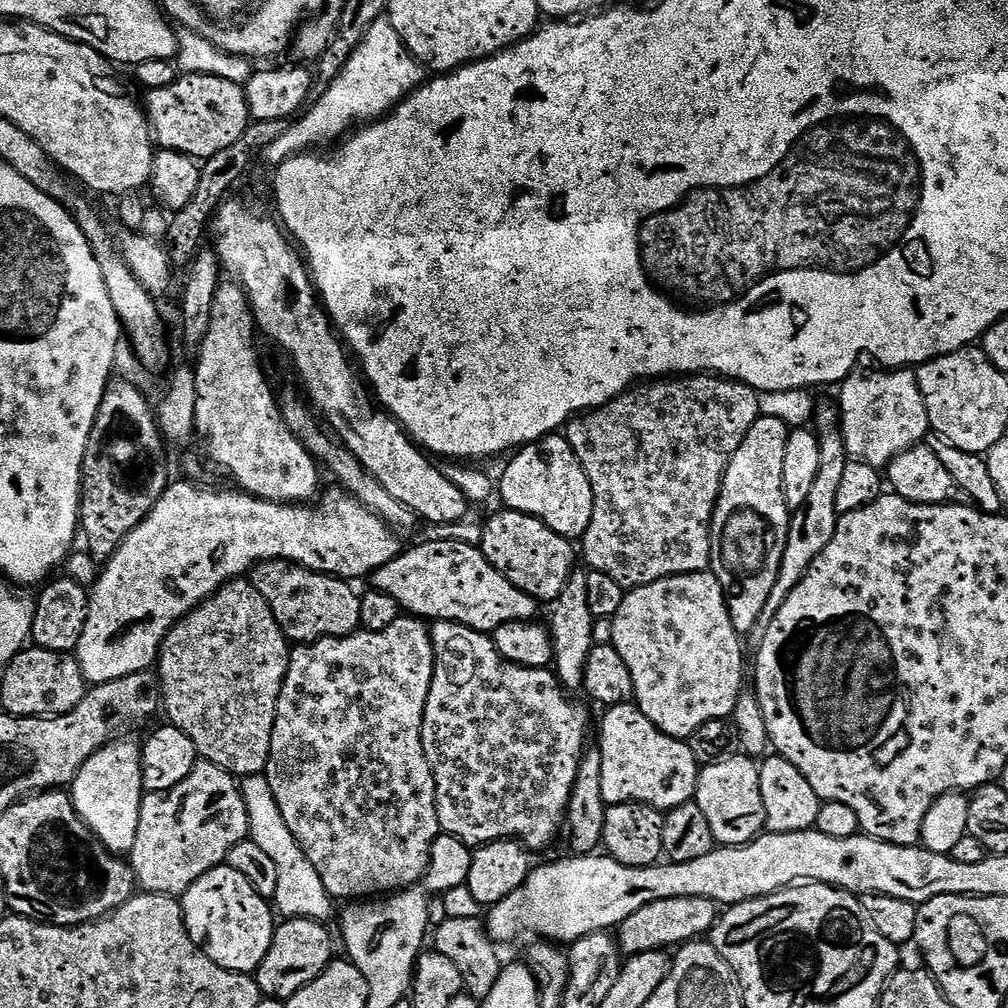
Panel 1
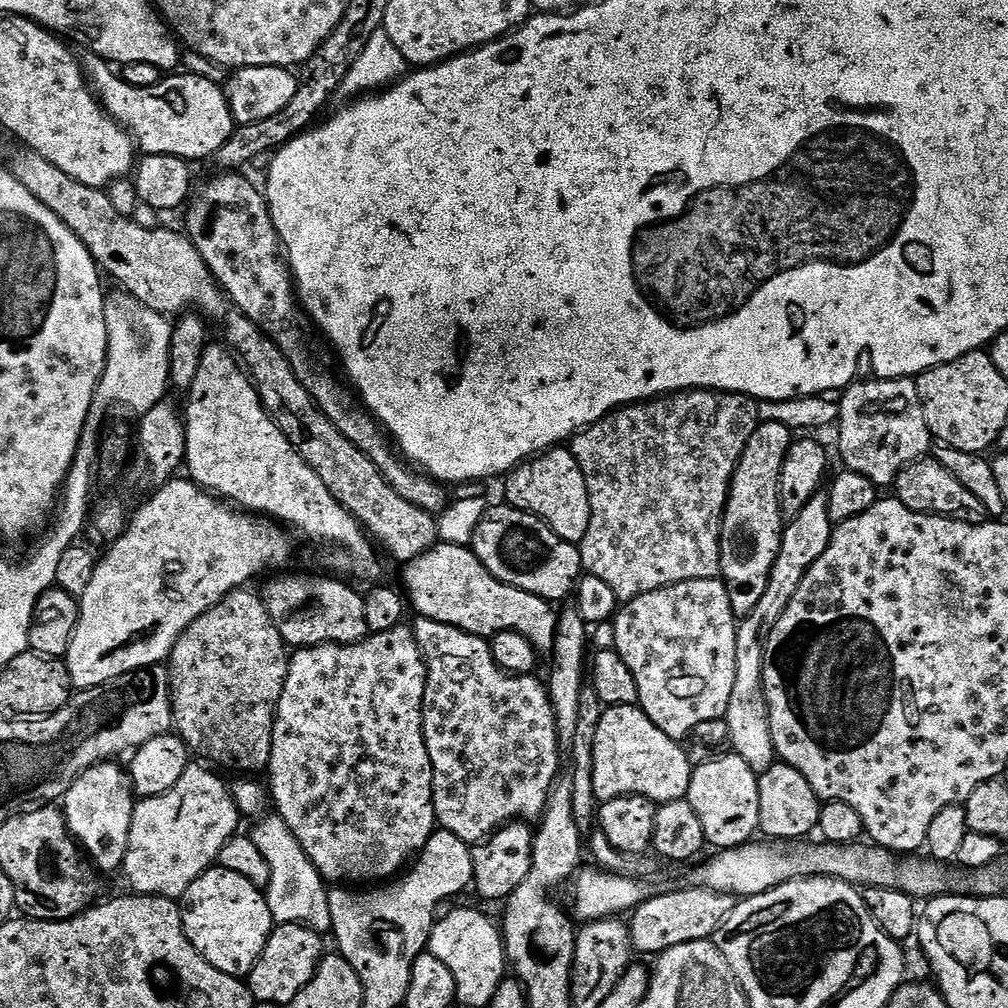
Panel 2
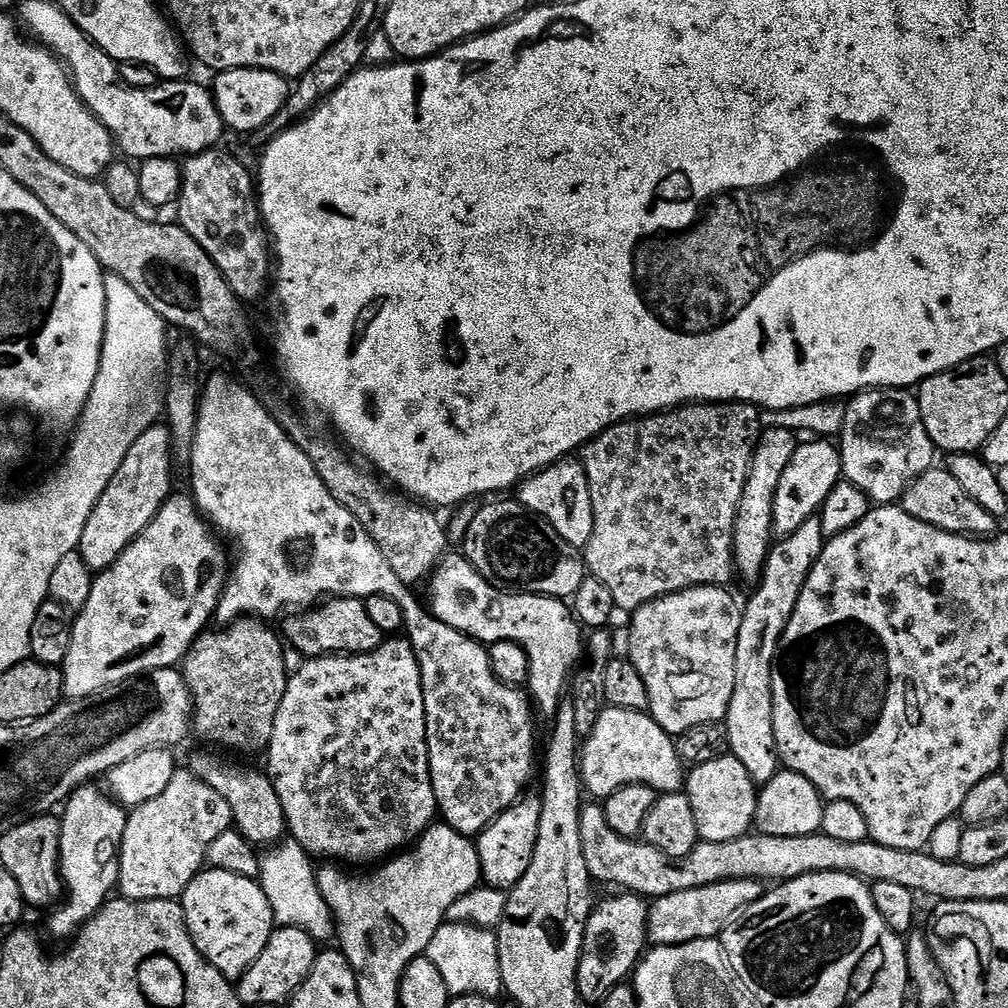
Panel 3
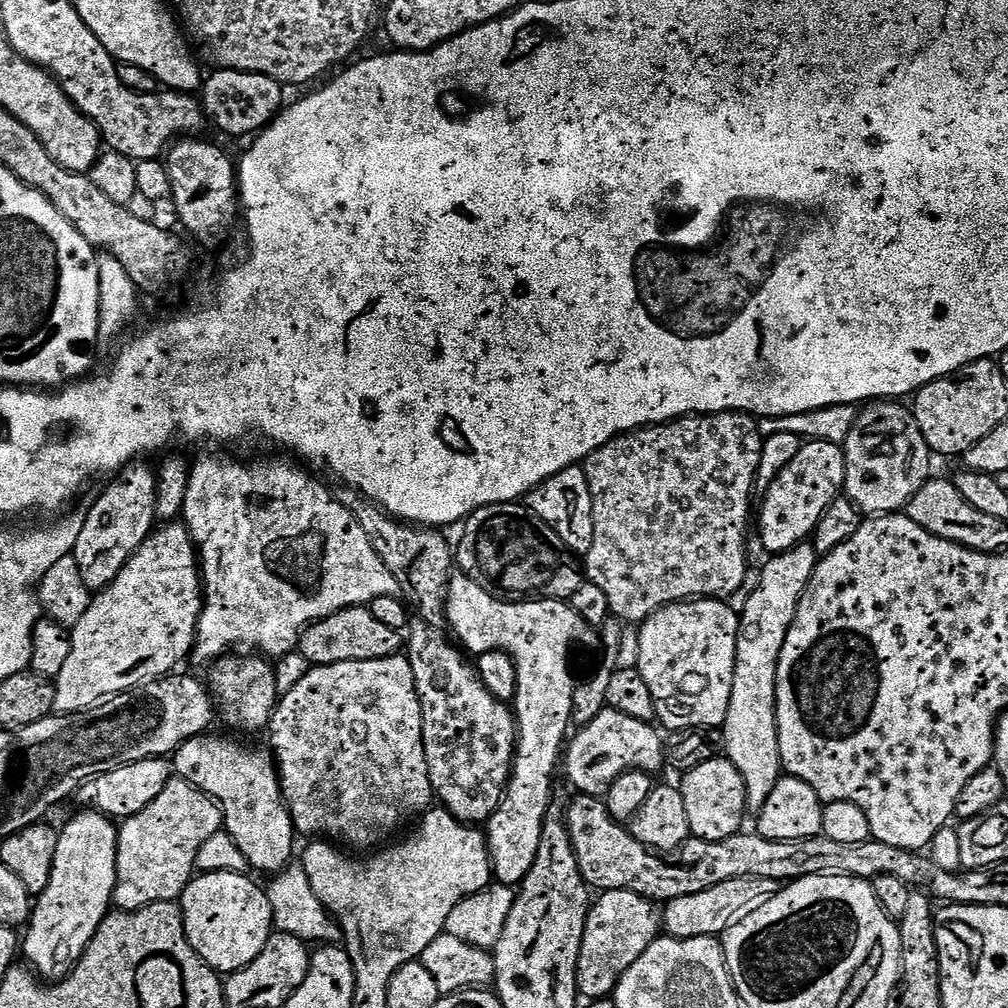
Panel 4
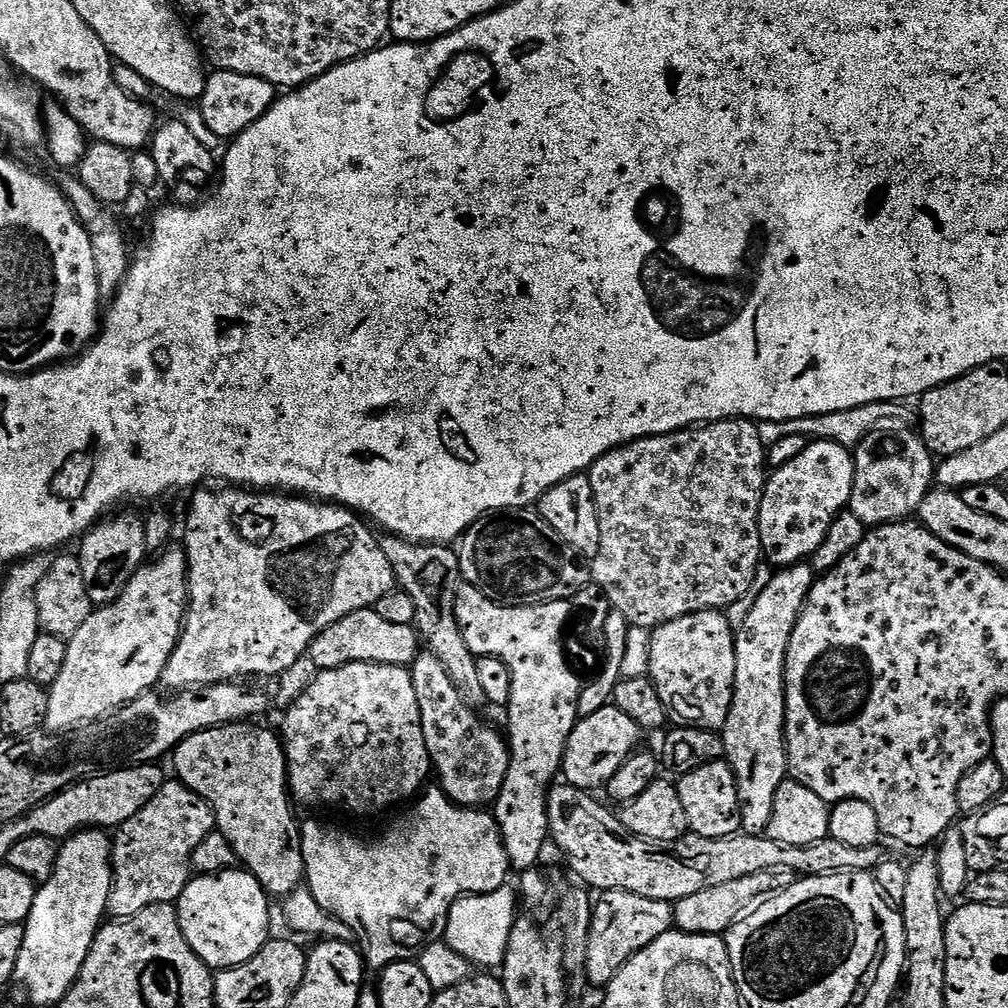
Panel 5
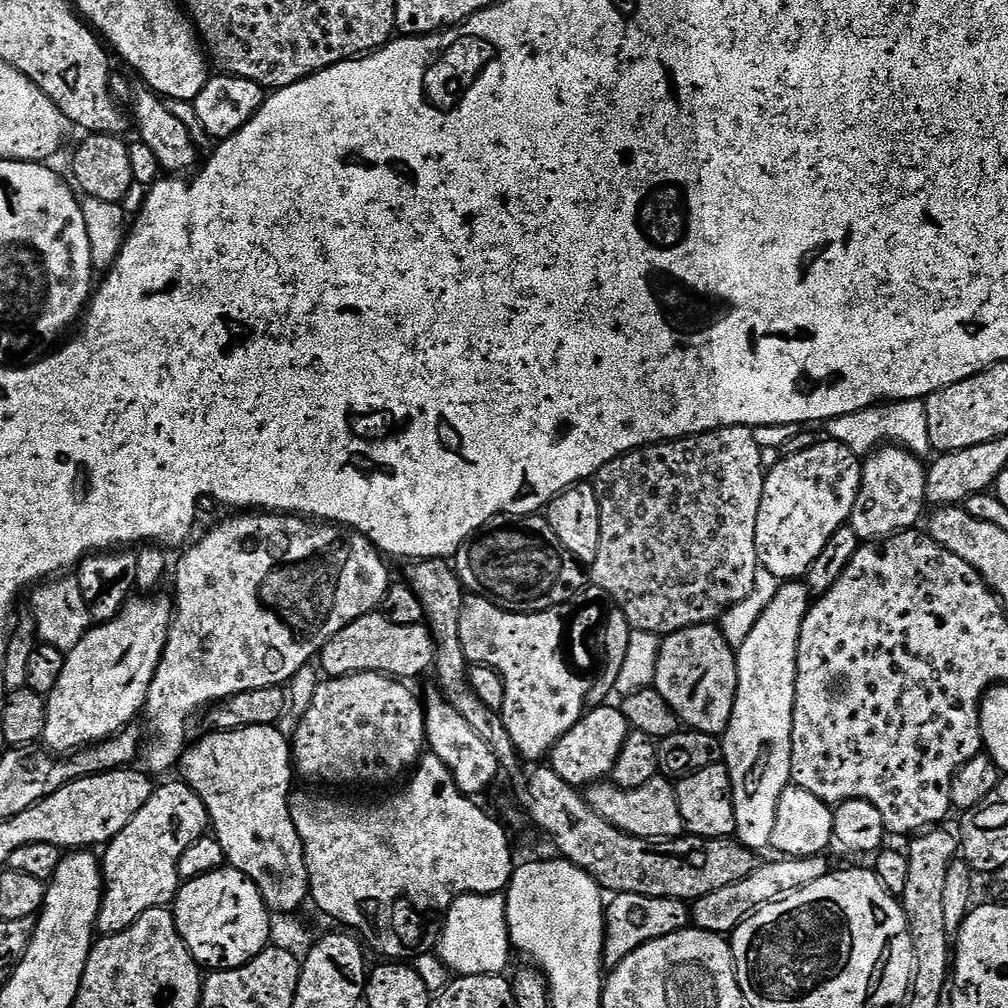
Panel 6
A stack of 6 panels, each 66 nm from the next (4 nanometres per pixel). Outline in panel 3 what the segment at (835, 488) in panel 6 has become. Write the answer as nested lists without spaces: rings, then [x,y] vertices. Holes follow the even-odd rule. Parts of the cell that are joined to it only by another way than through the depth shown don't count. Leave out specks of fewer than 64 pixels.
[[[808,438],[805,441],[805,444],[804,441],[797,443],[794,458],[790,458],[790,463],[782,470],[782,478],[774,494],[772,530],[780,538],[792,536],[802,522],[813,519],[844,474],[839,447],[831,439]]]

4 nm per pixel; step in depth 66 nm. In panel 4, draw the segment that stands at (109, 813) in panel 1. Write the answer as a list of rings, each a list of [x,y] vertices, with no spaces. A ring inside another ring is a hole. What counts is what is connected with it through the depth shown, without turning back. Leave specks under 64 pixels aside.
[[[80,810],[80,813],[56,837],[56,853],[52,863],[50,882],[46,890],[35,897],[32,919],[22,936],[22,956],[29,960],[37,976],[48,982],[65,980],[76,968],[84,951],[90,946],[100,923],[108,916],[116,894],[116,855],[118,854],[117,825],[109,817],[95,810]]]

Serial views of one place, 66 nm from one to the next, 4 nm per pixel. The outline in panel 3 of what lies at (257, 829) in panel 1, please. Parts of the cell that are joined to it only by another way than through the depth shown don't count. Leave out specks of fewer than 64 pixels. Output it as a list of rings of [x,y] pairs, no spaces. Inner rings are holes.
[[[288,838],[263,853],[258,883],[270,902],[272,919],[279,927],[297,928],[310,934],[312,940],[323,942],[337,935],[336,917],[318,890],[316,870],[317,865],[310,853],[297,840]]]

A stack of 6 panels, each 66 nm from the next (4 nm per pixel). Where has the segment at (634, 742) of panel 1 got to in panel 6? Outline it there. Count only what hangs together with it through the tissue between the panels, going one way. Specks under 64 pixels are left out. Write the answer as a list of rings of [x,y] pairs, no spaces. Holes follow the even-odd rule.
[[[603,706],[601,708],[585,711],[580,721],[578,721],[578,723],[576,723],[576,725],[573,726],[573,728],[557,742],[551,750],[550,766],[556,771],[558,778],[562,778],[567,784],[571,784],[572,787],[577,790],[611,777],[614,762],[618,758],[622,746],[628,741],[630,729],[626,722],[626,718],[620,712],[619,707],[610,707],[611,706]]]

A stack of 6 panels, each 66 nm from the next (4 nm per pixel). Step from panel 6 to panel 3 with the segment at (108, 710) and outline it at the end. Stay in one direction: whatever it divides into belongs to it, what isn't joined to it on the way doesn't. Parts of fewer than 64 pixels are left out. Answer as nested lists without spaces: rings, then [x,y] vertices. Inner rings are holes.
[[[173,494],[168,497],[167,502],[160,507],[158,514],[150,522],[150,526],[146,526],[146,530],[142,530],[140,537],[134,542],[130,542],[130,546],[126,546],[126,550],[118,558],[118,562],[114,562],[112,568],[107,568],[93,579],[90,598],[87,598],[84,608],[79,609],[78,615],[75,617],[70,650],[62,665],[64,694],[68,700],[85,700],[87,696],[94,696],[107,689],[129,683],[145,674],[154,674],[160,668],[175,668],[183,661],[188,651],[192,649],[193,642],[209,627],[208,619],[211,621],[215,617],[216,607],[220,605],[220,595],[224,593],[224,586],[228,582],[230,556],[229,553],[228,556],[224,553],[224,548],[219,542],[221,543],[217,533],[213,531],[208,521],[200,515],[191,495]]]

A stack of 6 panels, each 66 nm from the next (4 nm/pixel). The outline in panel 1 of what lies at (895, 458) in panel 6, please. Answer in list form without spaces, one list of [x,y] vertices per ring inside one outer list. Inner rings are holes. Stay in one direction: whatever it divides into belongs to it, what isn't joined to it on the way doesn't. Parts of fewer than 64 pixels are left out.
[[[906,368],[876,370],[880,372],[860,371],[854,370],[850,373],[838,388],[838,391],[840,391],[840,400],[838,399],[840,432],[844,436],[844,445],[851,459],[861,460],[870,466],[884,470],[887,469],[888,463],[894,457],[910,450],[929,435],[926,402],[920,393],[915,371]]]

